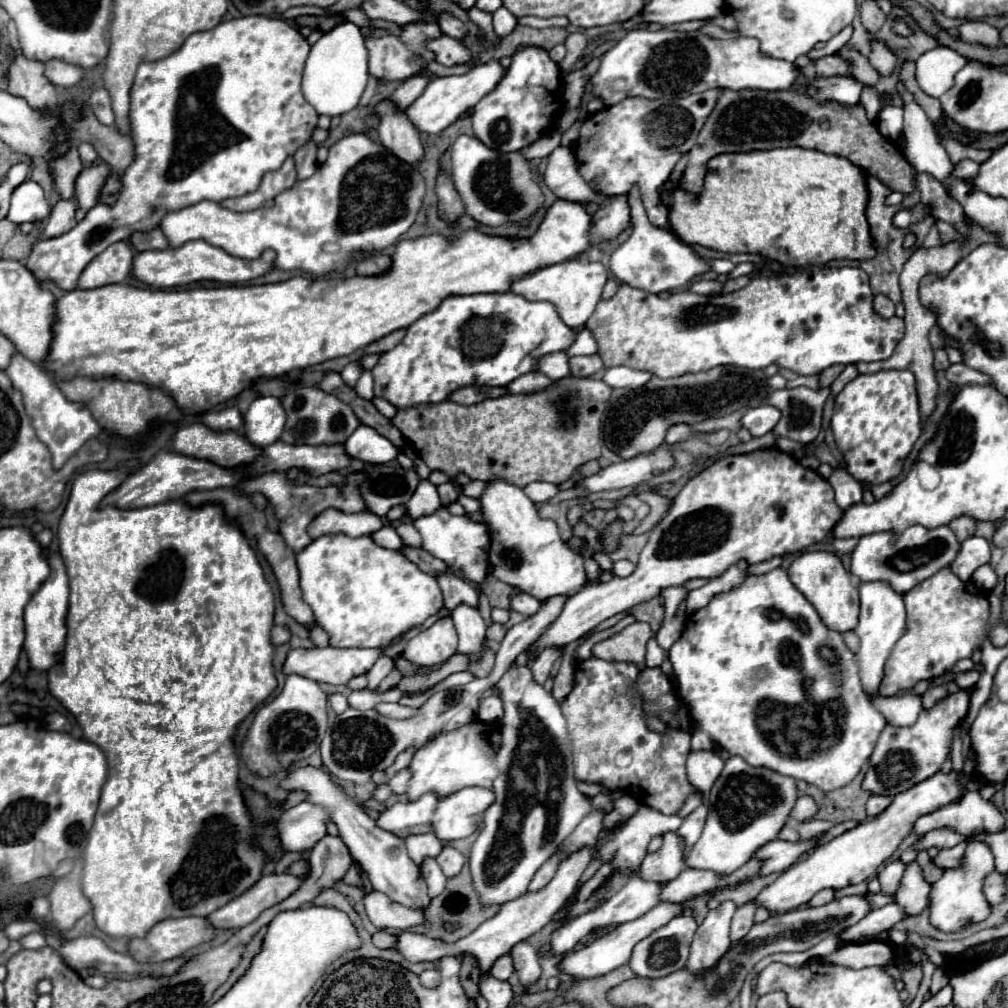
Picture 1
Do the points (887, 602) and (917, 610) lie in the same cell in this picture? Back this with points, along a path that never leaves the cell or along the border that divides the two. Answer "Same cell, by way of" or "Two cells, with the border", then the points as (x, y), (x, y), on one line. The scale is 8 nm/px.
Two cells, with the border (884, 684), (886, 662), (896, 642), (906, 631), (907, 612), (903, 595)

